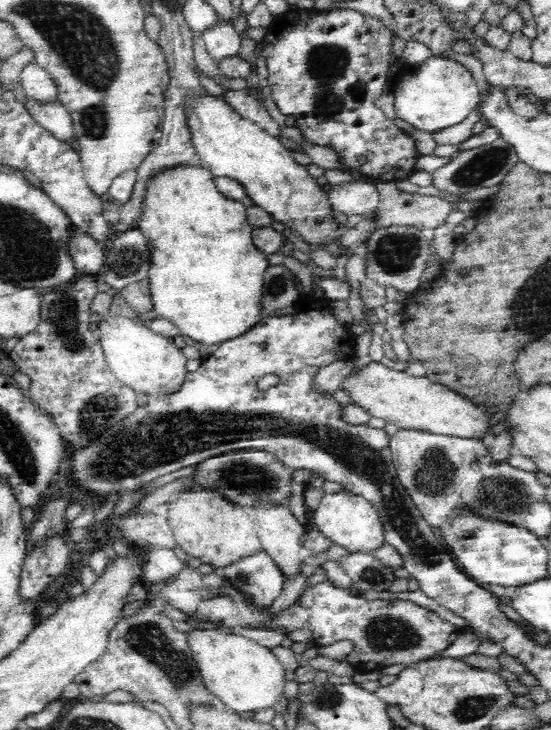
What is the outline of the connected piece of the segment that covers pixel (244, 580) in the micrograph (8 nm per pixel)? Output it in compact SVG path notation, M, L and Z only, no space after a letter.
M264 549L242 555L222 570L222 574L260 607L270 607L281 593L284 573Z

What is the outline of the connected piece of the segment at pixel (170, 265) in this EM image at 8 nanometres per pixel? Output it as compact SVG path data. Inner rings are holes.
M178 163L171 167L164 167L155 173L152 173L146 182L144 193L141 194L141 211L137 216L138 225L136 228L145 236L149 246L149 271L147 279L149 280L149 289L151 292L151 301L153 302L153 311L158 319L166 319L172 321L180 332L192 338L194 341L204 344L220 344L229 338L234 338L236 335L244 334L245 330L252 328L256 323L262 320L259 314L259 302L262 298L264 286L264 273L270 266L268 255L253 243L252 231L253 226L248 222L246 204L241 201L226 197L220 192L216 186L215 176L208 167L203 167L196 163Z

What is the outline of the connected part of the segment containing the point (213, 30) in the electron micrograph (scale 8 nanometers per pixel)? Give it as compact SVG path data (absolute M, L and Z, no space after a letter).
M218 16L209 27L200 32L200 35L206 43L208 55L215 61L222 57L238 56L241 39L230 21Z

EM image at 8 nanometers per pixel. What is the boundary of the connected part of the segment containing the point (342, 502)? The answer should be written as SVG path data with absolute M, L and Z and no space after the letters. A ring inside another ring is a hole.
M352 491L328 492L314 509L314 521L318 531L328 536L333 544L346 547L348 552L370 552L384 542L384 528L380 521L380 513L372 502Z

